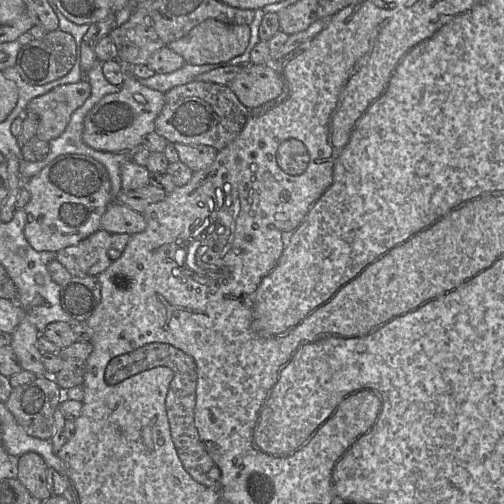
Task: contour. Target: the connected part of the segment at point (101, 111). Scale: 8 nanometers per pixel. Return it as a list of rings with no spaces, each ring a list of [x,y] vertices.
[[[130,72],[117,93],[104,96],[87,113],[82,139],[91,148],[105,152],[125,152],[142,145],[143,138],[155,131],[155,120],[164,105],[164,93],[142,85]]]

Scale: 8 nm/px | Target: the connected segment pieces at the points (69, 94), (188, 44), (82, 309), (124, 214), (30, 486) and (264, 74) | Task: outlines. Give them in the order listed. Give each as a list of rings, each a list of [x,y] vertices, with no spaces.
[[[82,79],[77,83],[56,86],[30,100],[26,113],[35,113],[39,117],[35,137],[49,142],[60,136],[73,112],[84,104],[90,94],[89,82]]]
[[[208,19],[167,47],[181,55],[186,64],[214,64],[243,54],[250,35],[249,25],[226,24]]]
[[[97,276],[71,277],[60,287],[60,304],[73,320],[85,322],[101,301]]]
[[[113,201],[101,218],[101,229],[114,233],[127,233],[130,236],[146,228],[144,216],[127,205]]]
[[[27,452],[17,459],[17,479],[41,501],[51,496],[47,485],[47,468],[43,457],[35,452]]]
[[[273,64],[243,66],[229,87],[248,109],[258,109],[284,94],[284,81]]]

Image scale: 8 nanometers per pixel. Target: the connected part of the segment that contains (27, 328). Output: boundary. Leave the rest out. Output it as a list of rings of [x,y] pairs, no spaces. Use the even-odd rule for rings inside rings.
[[[28,313],[11,333],[11,347],[16,354],[23,370],[34,373],[37,377],[46,376],[45,367],[41,361],[41,352],[36,346],[40,335],[36,326],[29,320]]]

